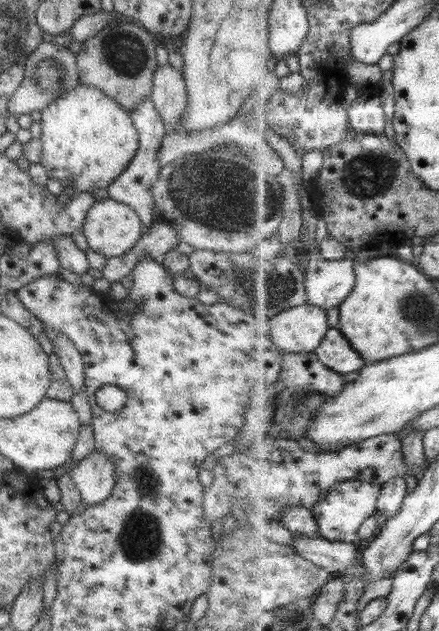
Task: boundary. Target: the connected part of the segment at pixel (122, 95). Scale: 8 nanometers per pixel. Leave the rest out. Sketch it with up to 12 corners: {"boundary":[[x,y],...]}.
{"boundary":[[129,18],[83,40],[80,82],[130,112],[151,97],[160,37]]}

